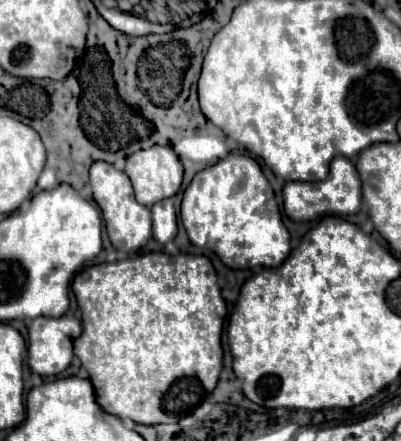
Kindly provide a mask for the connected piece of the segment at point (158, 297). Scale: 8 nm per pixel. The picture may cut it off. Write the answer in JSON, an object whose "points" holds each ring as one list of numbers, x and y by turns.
{"points":[[155,251,155,253,145,253,145,255,125,259,125,261,91,265,91,267,85,267,81,273,77,273,77,277,72,281,71,290,77,297,77,303,81,309,81,321,83,321,83,333,81,333,81,337,75,339,75,355,81,359,83,367,89,371,89,379,95,387,97,403,107,413,111,413,119,419,133,419,135,423,143,423,143,425,177,423,181,417,193,413,195,407,211,395,211,391,217,385,221,367,223,367,221,329,223,329,223,319,227,315,227,305,225,305,225,301,221,297,221,289,217,285,217,273,205,255,185,255,185,253,169,255,163,251]]}

